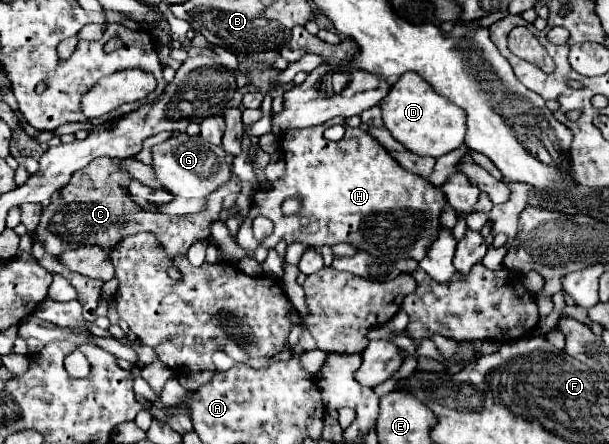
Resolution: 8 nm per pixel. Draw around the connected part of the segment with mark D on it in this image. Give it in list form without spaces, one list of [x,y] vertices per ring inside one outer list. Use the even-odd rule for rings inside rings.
[[[408,72],[404,74],[392,88],[392,92],[382,100],[382,122],[394,136],[394,140],[400,140],[406,150],[418,154],[418,156],[442,156],[448,154],[464,144],[466,134],[466,112],[462,108],[456,108],[446,98],[436,94],[432,86],[418,78],[418,74]]]

